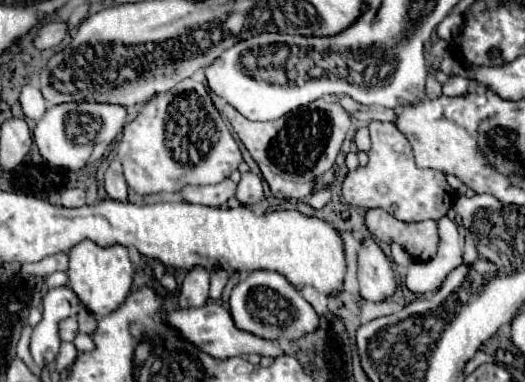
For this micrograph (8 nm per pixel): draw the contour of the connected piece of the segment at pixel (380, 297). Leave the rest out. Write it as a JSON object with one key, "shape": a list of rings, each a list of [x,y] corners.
{"shape":[[[365,240],[359,252],[357,278],[361,286],[361,298],[367,302],[383,302],[395,294],[393,268],[383,250],[373,242]]]}

